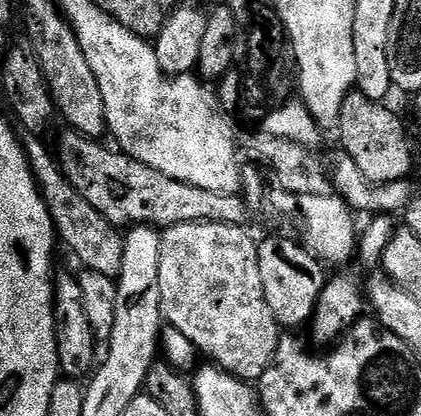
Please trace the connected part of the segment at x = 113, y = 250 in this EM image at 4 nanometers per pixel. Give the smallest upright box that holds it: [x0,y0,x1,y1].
[19,131,124,277]

